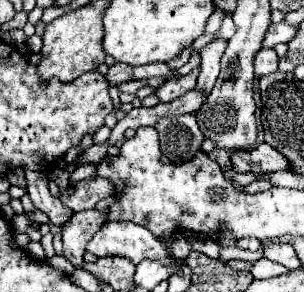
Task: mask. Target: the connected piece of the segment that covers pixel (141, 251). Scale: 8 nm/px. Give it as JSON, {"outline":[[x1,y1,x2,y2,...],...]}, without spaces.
{"outline":[[107,221,89,241,87,251,97,257,119,255,131,259,135,265,143,259,155,259,173,267,169,249,151,231,131,221]]}

